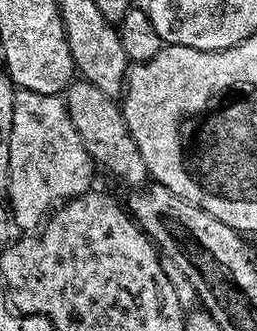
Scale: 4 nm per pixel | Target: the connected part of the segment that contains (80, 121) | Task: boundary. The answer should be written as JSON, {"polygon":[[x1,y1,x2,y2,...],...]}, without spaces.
{"polygon":[[85,79,71,80,64,90,64,100,72,124,75,125,84,147,90,152,90,158,94,160,95,166,102,168,103,165,104,168,111,169,120,180,128,185,134,185,130,187,145,186,150,172,140,147,124,123,119,102]]}

